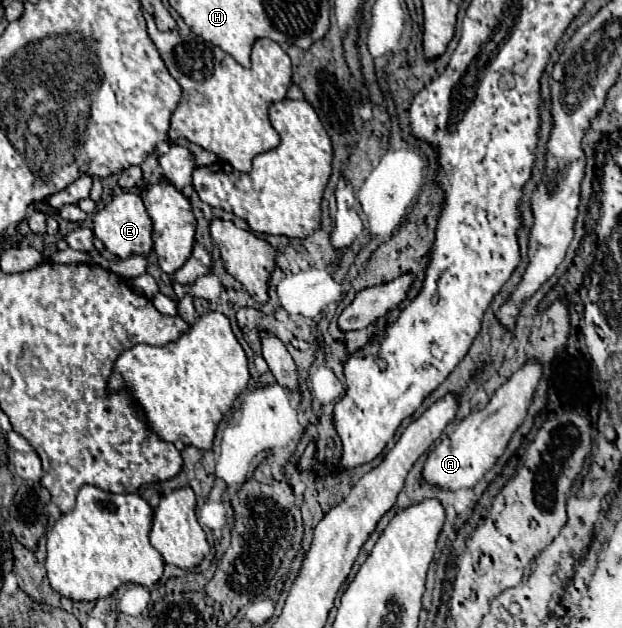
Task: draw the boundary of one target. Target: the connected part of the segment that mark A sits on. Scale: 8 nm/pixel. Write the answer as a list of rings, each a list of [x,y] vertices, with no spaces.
[[[529,359],[519,367],[489,399],[489,403],[469,413],[465,419],[457,423],[457,427],[441,439],[441,443],[429,453],[423,477],[439,487],[457,491],[457,489],[471,489],[477,485],[477,481],[497,463],[497,459],[503,455],[507,443],[511,441],[517,427],[525,421],[527,409],[533,401],[535,387],[541,379],[541,363],[539,359]]]

